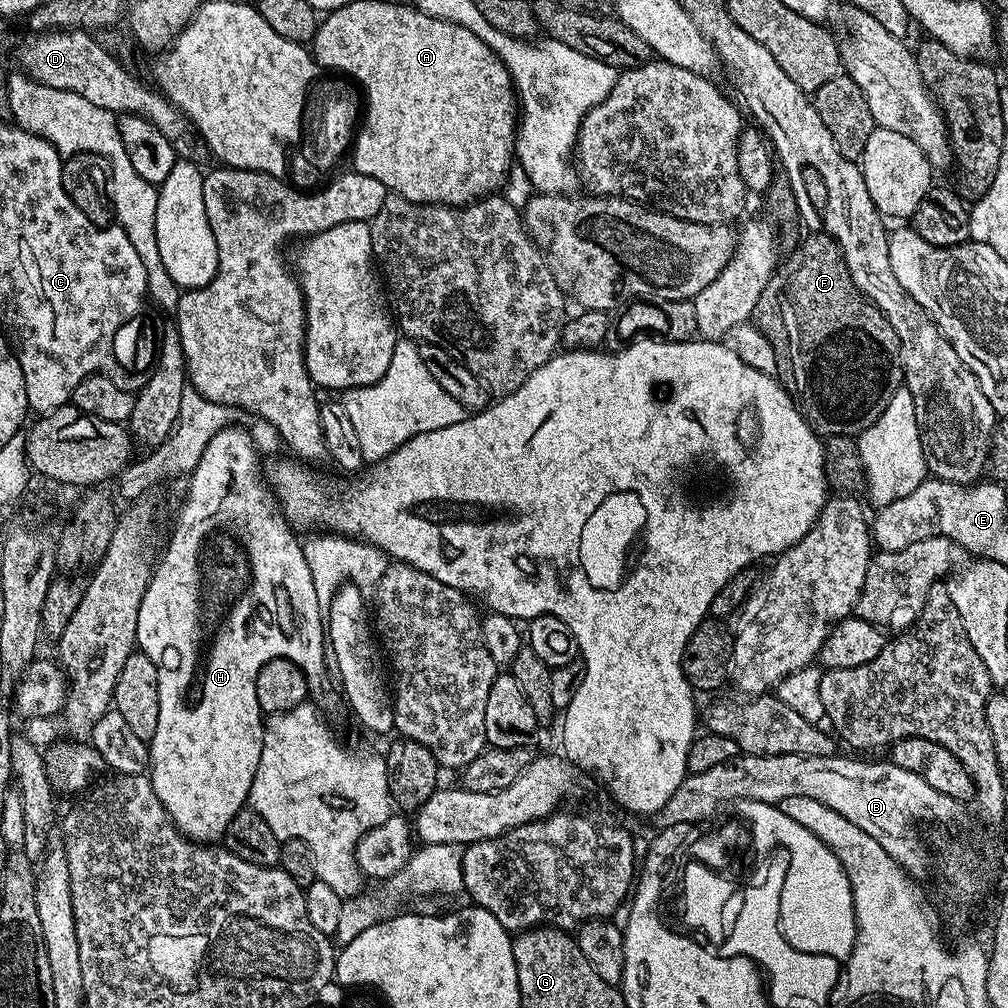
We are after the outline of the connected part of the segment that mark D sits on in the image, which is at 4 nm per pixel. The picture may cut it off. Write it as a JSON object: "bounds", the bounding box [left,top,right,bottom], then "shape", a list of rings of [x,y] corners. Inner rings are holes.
{"bounds":[20,30,198,158],"shape":[[[49,30],[32,34],[20,48],[20,64],[25,73],[40,84],[54,86],[58,90],[70,90],[82,94],[86,102],[102,106],[102,110],[113,114],[144,116],[169,142],[175,146],[181,157],[188,158],[198,145],[198,136],[167,97],[159,91],[147,88],[140,80],[135,80],[98,41],[91,31]]]}

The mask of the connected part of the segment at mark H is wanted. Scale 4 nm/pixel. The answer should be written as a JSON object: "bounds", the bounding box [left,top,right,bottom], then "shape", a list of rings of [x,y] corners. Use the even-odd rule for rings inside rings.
{"bounds":[136,426,326,842],"shape":[[[234,426],[217,430],[186,483],[188,493],[180,504],[176,525],[168,536],[168,545],[163,545],[155,561],[146,592],[142,595],[138,609],[136,643],[139,651],[144,652],[158,670],[158,730],[154,730],[154,738],[148,744],[148,763],[154,794],[158,794],[158,802],[162,802],[168,816],[176,824],[176,829],[189,840],[216,842],[223,837],[226,826],[230,826],[230,818],[234,818],[234,814],[238,814],[238,810],[248,804],[250,786],[258,770],[258,758],[262,758],[265,717],[258,706],[256,693],[258,670],[262,670],[262,666],[274,658],[297,662],[322,659],[326,656],[326,620],[322,615],[318,594],[314,594],[314,578],[310,578],[310,566],[306,566],[303,543],[299,539],[296,541],[297,533],[280,511],[280,502],[266,479],[265,469],[260,469],[260,456],[252,445],[250,433]]]}

